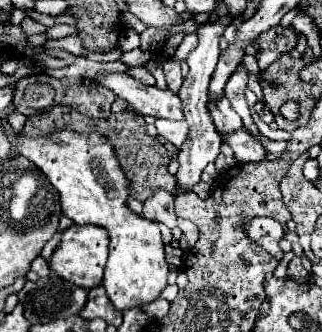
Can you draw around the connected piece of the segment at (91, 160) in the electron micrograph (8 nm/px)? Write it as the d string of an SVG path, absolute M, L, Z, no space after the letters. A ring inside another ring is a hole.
M55 130L49 136L29 138L17 134L17 150L29 158L57 188L61 210L75 224L103 226L109 234L109 260L105 266L103 286L117 310L127 310L153 302L167 286L167 262L161 242L161 232L155 222L149 222L129 210L129 180L115 156L115 148L99 132L81 134L73 130Z

